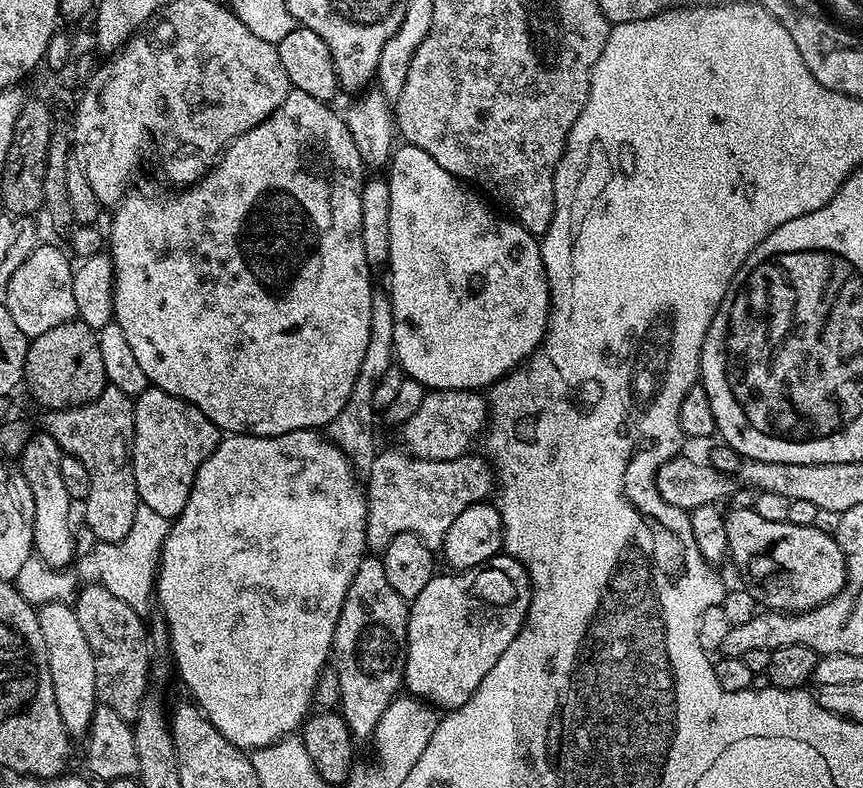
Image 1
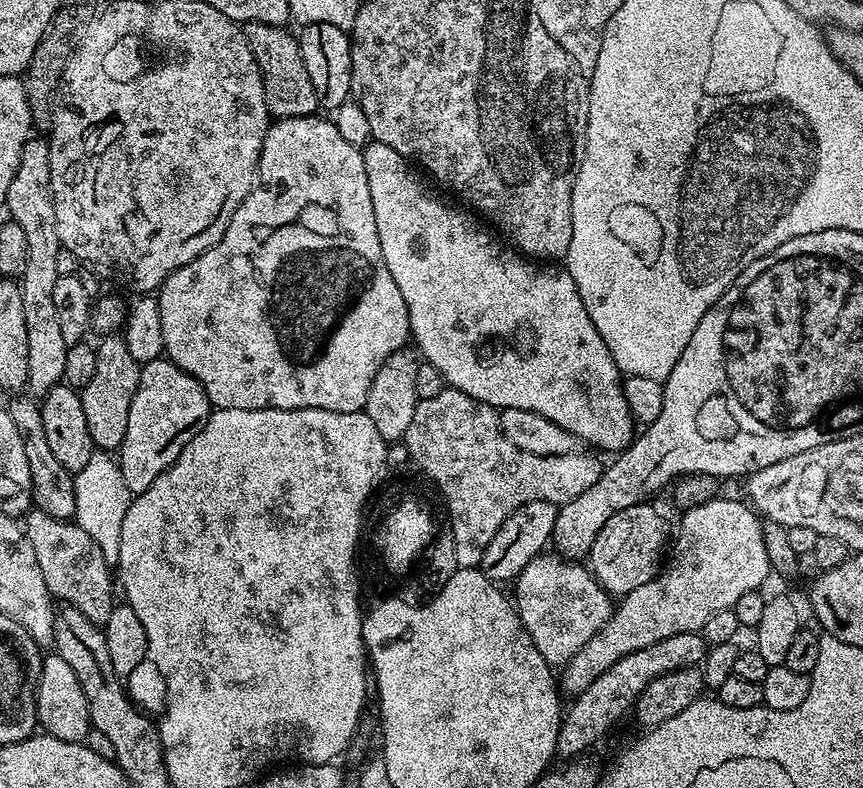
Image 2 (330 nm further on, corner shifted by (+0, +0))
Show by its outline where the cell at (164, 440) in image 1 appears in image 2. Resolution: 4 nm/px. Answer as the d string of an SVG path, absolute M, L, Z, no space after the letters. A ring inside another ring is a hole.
M161 358L143 365L138 390L130 402L130 418L126 418L126 438L118 449L122 478L132 494L144 492L182 454L186 442L202 430L213 411L206 390L173 360Z

